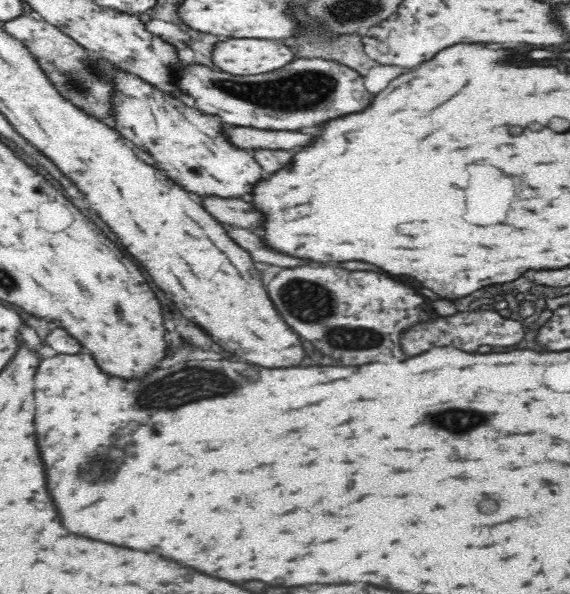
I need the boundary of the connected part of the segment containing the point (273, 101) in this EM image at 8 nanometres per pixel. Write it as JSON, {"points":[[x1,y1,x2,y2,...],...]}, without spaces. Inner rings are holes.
{"points":[[294,58,294,62,282,66,282,70,256,76,232,76,196,62,182,70,178,88,194,108,210,116,220,116,226,126,254,126,260,130,298,130,302,126,318,126,336,116,358,112,372,100,356,70,322,58]]}

